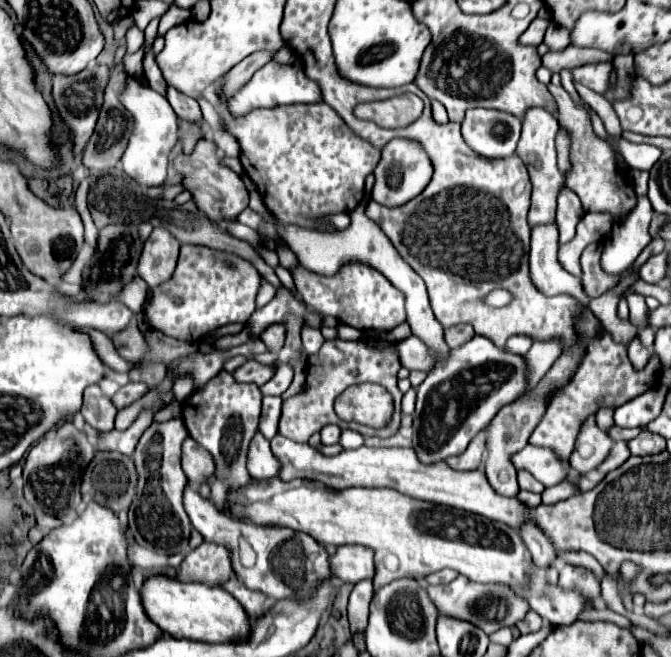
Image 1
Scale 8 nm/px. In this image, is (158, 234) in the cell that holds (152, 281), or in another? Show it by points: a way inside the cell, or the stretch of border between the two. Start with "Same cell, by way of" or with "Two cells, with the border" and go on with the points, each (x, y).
Same cell, by way of (163, 258)

